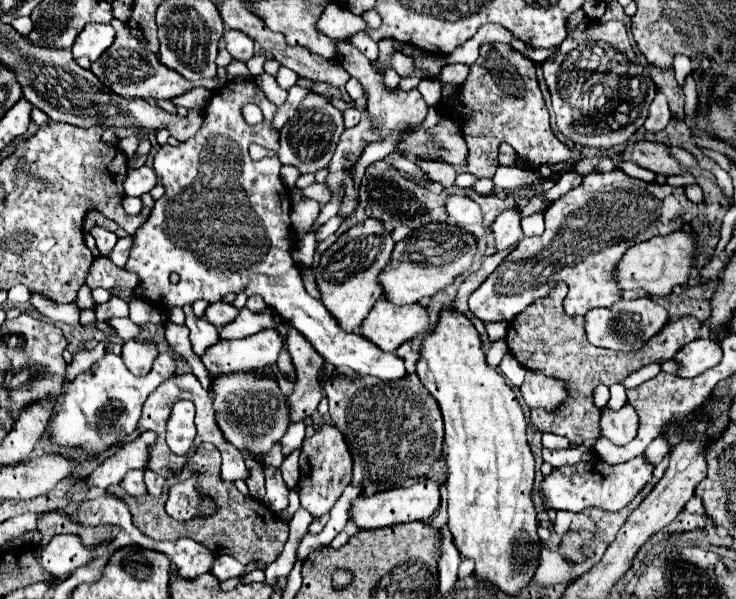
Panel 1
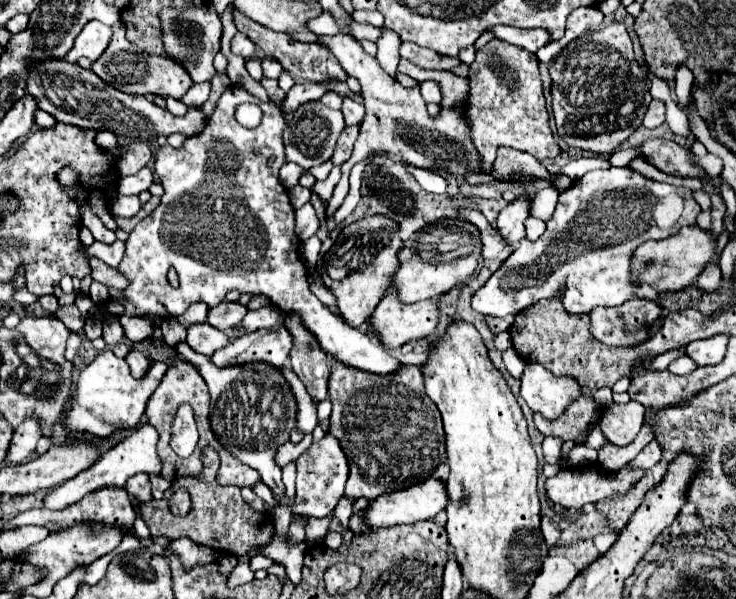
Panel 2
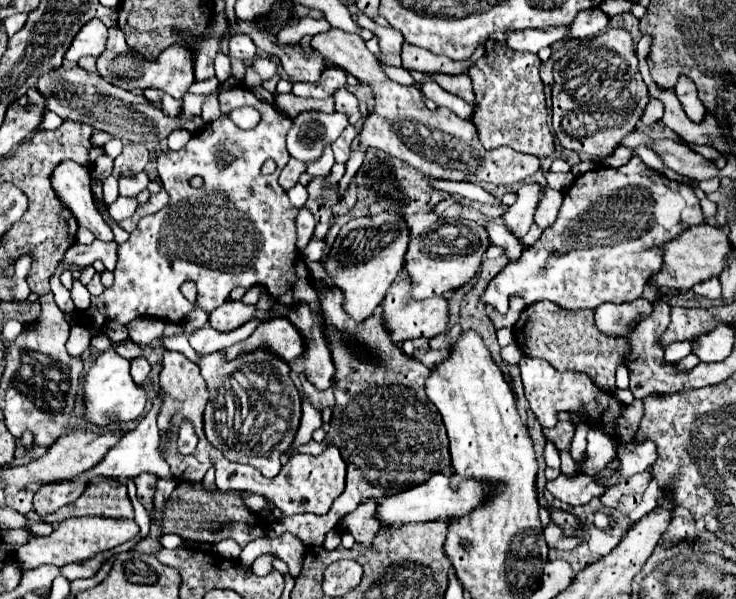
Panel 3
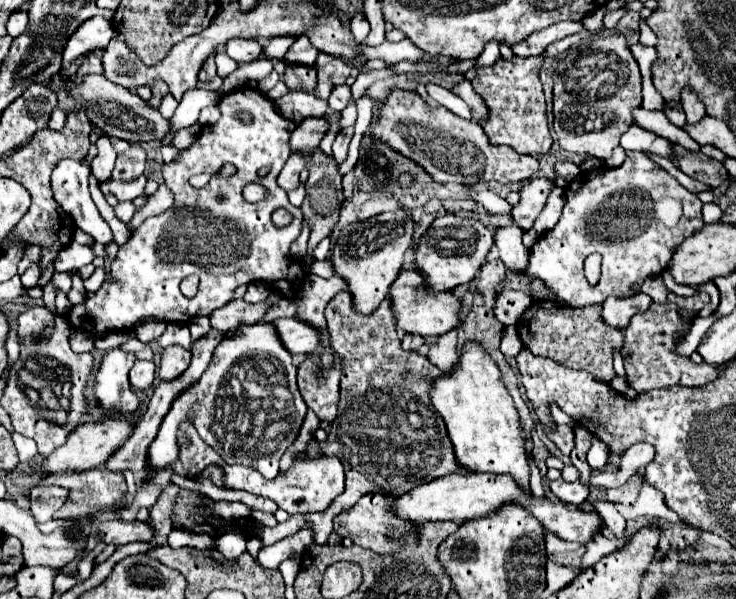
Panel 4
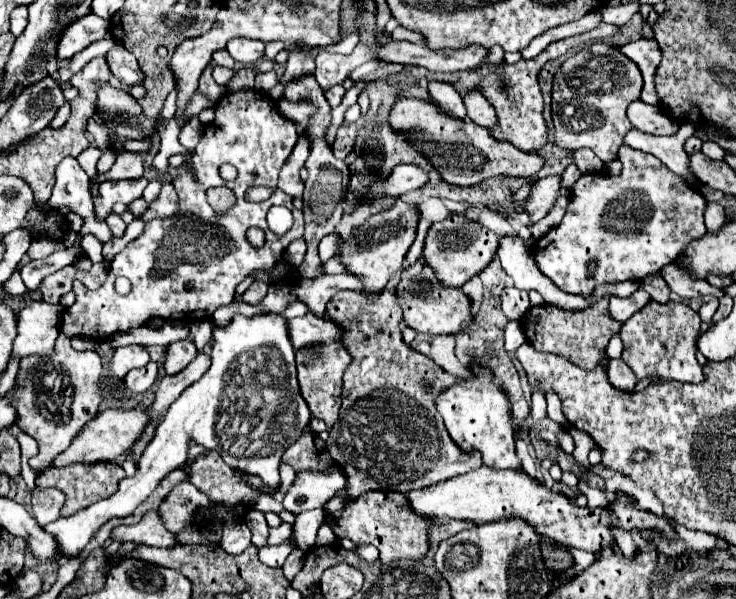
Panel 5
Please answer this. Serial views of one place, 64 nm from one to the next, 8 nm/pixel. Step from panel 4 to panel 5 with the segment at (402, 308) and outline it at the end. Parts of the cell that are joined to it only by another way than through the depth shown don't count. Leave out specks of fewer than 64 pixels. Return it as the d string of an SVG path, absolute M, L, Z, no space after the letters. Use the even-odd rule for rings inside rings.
M416 262L414 266L400 272L398 298L404 310L404 322L422 334L460 334L464 326L472 324L472 300L460 288L448 288L440 284L436 272L428 268L426 262Z

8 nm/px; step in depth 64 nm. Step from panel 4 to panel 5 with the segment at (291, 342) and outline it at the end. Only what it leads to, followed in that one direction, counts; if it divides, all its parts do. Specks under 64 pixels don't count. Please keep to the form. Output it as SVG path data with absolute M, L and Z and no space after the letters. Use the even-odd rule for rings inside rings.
M312 312L302 318L292 318L290 332L294 348L302 348L304 344L314 342L332 342L346 338L344 328L340 328L340 324L336 324L330 316L318 316Z

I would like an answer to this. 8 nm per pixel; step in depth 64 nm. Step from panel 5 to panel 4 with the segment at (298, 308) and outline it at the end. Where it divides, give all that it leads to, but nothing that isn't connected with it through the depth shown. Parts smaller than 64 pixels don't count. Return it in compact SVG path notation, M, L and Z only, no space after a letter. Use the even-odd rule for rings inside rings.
M283 298L281 305L275 305L261 318L260 323L272 322L278 318L292 318L295 317L297 304L294 300Z

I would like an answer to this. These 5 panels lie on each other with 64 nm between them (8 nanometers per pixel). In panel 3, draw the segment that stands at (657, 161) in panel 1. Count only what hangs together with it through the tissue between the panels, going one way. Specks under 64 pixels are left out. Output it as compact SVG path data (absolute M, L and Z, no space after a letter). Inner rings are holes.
M668 138L656 140L654 150L660 154L660 158L666 162L668 168L672 168L680 176L692 178L696 182L710 180L710 178L716 178L720 174L720 168L716 166L714 160L700 156L698 152L694 152L692 148L688 148L682 142L668 140Z

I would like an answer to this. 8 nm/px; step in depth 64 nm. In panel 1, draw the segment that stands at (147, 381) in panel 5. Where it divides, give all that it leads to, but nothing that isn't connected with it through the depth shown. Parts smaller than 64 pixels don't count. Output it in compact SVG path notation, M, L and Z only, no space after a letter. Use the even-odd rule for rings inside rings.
M126 342L122 346L122 360L134 376L144 376L150 372L158 350L154 344L140 344L140 342Z

